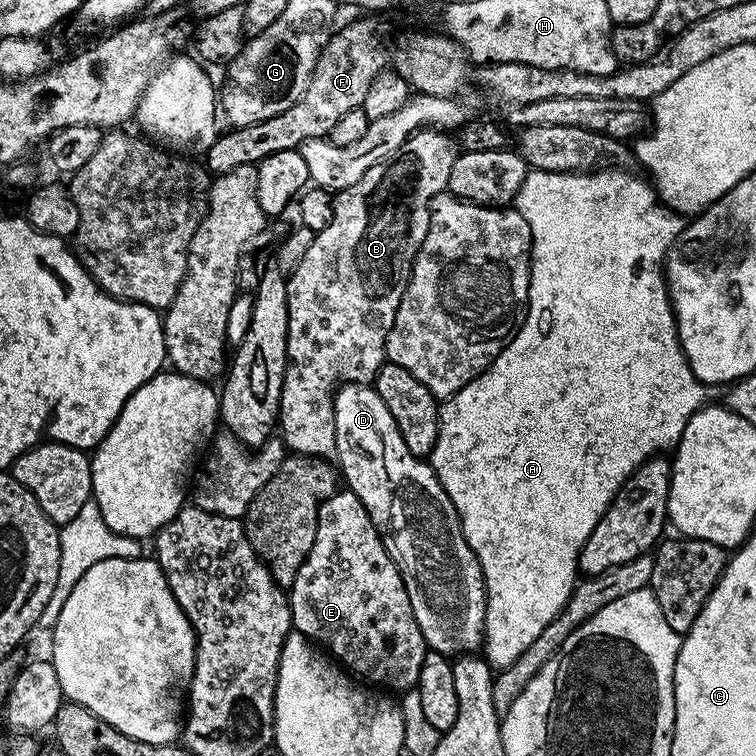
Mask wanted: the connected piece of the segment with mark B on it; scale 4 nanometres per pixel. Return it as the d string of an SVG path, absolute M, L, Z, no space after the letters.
M421 130L394 154L382 158L354 186L350 186L346 191L339 193L335 197L336 209L334 218L330 218L330 226L326 226L321 232L315 233L312 237L310 250L306 252L306 258L298 262L296 269L287 277L288 282L288 341L286 350L288 351L288 365L284 371L284 381L282 382L282 394L280 395L280 414L278 417L278 436L283 440L285 449L289 453L297 456L315 456L317 458L332 458L336 455L336 423L334 422L334 402L332 397L336 395L336 389L346 384L367 384L371 385L375 381L378 370L386 363L384 347L388 331L392 328L394 314L398 314L398 302L402 302L402 294L408 285L408 279L412 273L412 263L416 260L418 250L426 238L426 230L430 222L432 213L432 199L441 195L447 189L450 182L450 170L454 166L458 155L458 144L455 139L452 140L447 131L444 130Z

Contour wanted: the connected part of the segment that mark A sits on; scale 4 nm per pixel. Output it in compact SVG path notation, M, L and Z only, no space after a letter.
M615 166L589 173L529 171L514 201L516 211L526 218L532 231L532 277L528 279L527 309L504 349L492 359L492 365L440 404L438 438L434 442L430 463L450 502L454 502L462 534L482 566L486 590L482 652L493 666L514 662L514 658L518 658L518 654L522 654L522 650L526 650L526 646L542 634L546 623L544 612L555 614L564 609L564 603L570 598L572 586L578 579L581 548L618 490L632 477L634 470L642 466L642 462L675 449L682 430L686 430L686 422L690 422L692 415L705 403L705 385L690 370L688 359L680 349L676 315L672 312L672 299L668 297L666 265L682 235L682 216L662 203L655 187L647 179L639 180L630 173Z

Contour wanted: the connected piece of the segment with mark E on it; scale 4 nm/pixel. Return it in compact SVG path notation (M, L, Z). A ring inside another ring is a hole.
M337 490L332 497L325 500L318 510L318 526L314 534L314 546L310 546L310 554L306 562L302 562L302 570L298 570L298 578L294 578L290 591L287 593L288 604L292 608L292 626L309 640L315 642L321 649L327 650L349 673L361 676L369 685L381 684L384 688L393 688L396 692L404 692L407 688L415 689L420 683L420 671L424 661L426 645L422 638L422 630L418 630L418 622L414 622L414 610L410 610L410 594L406 594L406 586L402 582L402 574L398 566L386 554L386 546L382 546L382 538L370 522L370 514L366 514L366 506L350 491Z

